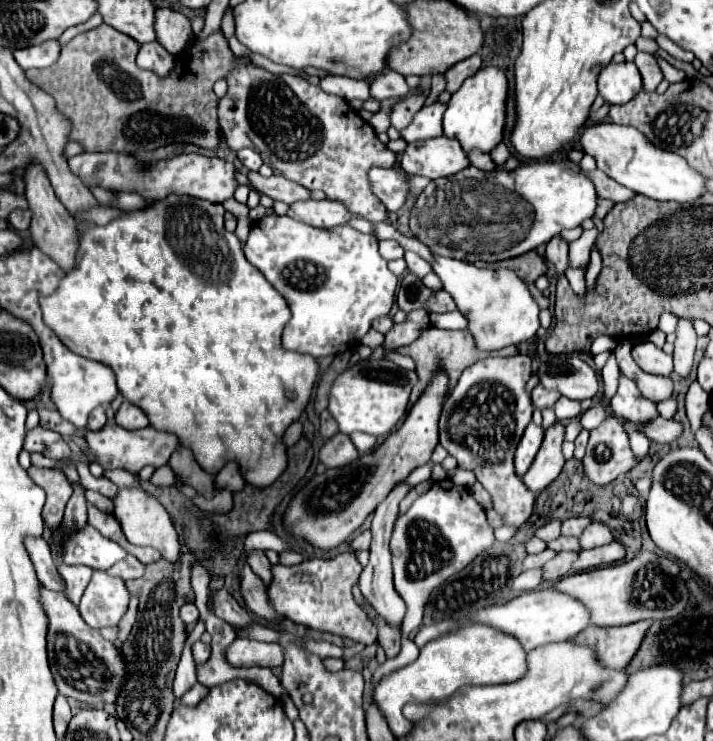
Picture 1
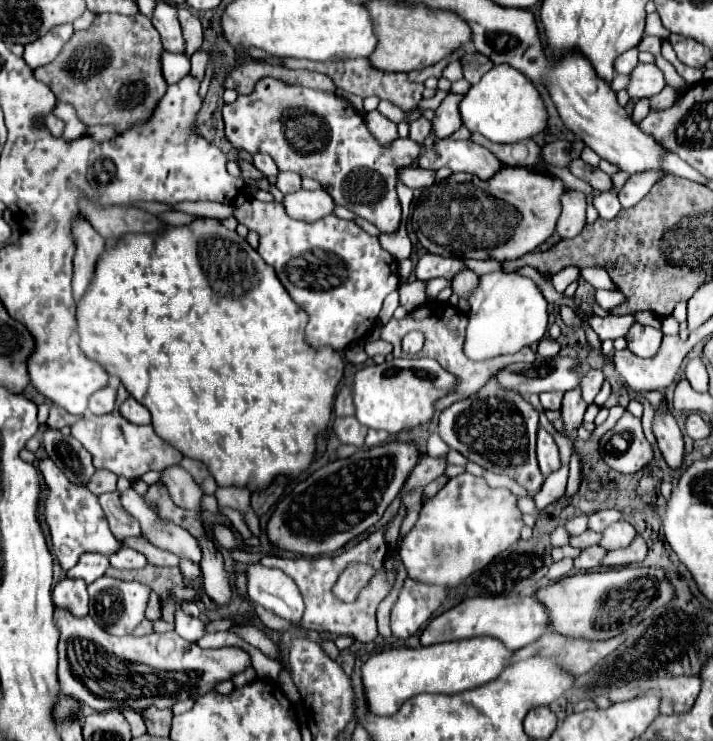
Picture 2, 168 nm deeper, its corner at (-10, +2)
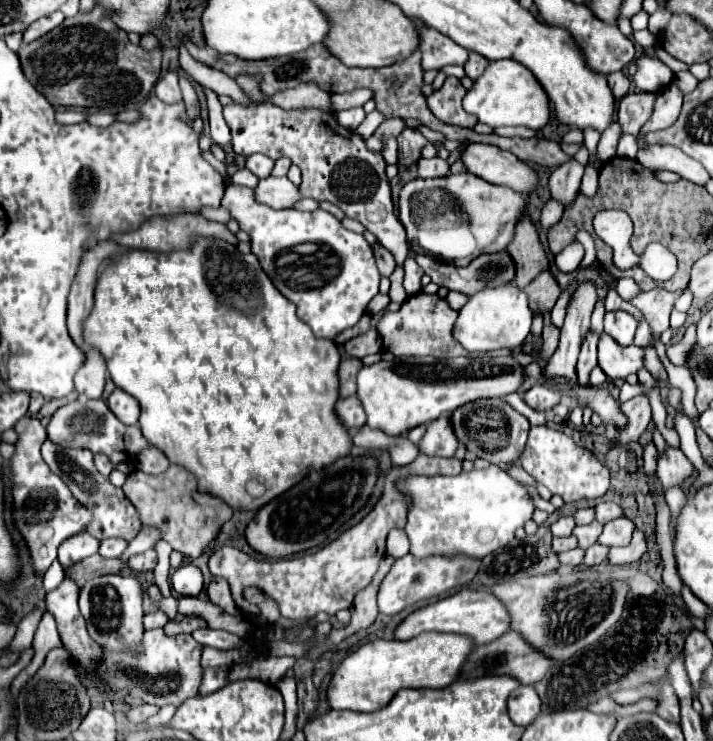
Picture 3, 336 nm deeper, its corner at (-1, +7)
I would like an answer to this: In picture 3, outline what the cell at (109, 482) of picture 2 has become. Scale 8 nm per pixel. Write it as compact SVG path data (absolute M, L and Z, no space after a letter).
M94 454L94 466L96 466L96 470L98 470L102 476L110 476L110 472L112 472L112 468L114 468L104 454Z

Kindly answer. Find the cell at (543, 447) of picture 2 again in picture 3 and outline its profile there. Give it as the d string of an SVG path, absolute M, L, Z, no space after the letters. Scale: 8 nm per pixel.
M534 426L530 428L526 450L522 452L520 466L536 480L540 480L552 494L564 498L564 502L578 502L578 500L592 500L604 496L610 486L608 468L596 460L592 452L574 444L572 438L566 434L552 430L548 426Z

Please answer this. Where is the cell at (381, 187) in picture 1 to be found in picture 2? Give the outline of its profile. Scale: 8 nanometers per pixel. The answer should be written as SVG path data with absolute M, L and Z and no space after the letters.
M417 165L407 167L407 169L401 169L399 175L401 175L401 181L403 181L407 187L411 187L411 189L429 187L429 185L433 185L433 181L435 181L435 171L431 171L431 169L421 169L421 167L417 167Z

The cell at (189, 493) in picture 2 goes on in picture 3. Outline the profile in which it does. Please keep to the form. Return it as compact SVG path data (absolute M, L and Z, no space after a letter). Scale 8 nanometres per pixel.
M152 446L152 450L144 450L140 456L138 456L138 468L146 474L152 474L152 476L158 476L158 474L164 474L168 468L172 466L172 462L166 458L164 452L160 452L158 448Z

